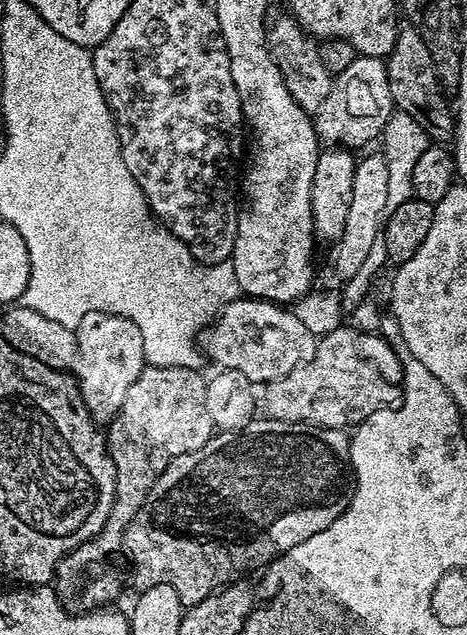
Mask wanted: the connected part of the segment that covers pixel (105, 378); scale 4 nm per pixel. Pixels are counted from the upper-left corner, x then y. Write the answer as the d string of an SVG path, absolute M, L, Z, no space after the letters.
M90 311L82 315L82 321L75 330L77 353L74 364L76 384L80 386L80 394L90 411L92 420L97 423L111 422L116 412L126 403L126 394L134 379L146 367L142 331L117 313L106 311Z

